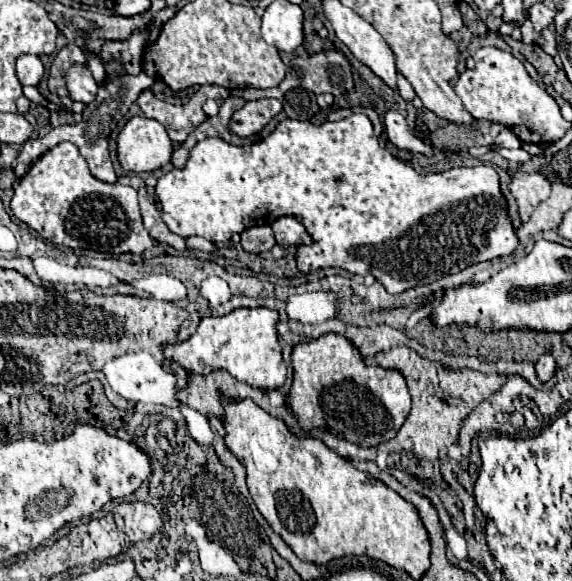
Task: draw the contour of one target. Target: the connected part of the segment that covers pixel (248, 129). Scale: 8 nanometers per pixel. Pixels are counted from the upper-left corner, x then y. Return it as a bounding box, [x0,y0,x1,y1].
[229,98,281,138]

